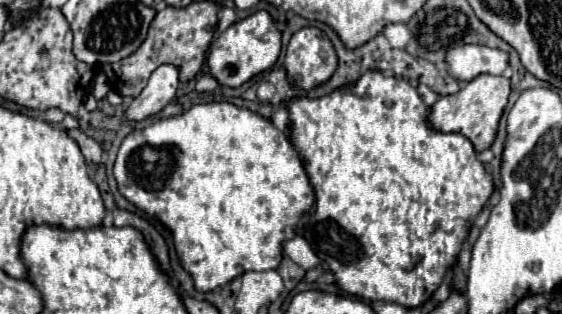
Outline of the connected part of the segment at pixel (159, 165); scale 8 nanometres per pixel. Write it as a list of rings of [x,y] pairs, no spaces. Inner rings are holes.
[[[220,101],[220,103],[202,103],[202,105],[192,105],[186,113],[182,115],[174,115],[168,119],[158,119],[152,125],[140,129],[140,131],[132,131],[124,137],[118,155],[116,155],[116,163],[114,163],[114,177],[118,183],[118,191],[136,207],[140,207],[146,215],[156,215],[172,233],[174,245],[176,245],[176,253],[180,259],[180,265],[192,275],[194,279],[194,287],[196,291],[212,291],[220,285],[230,283],[232,279],[240,277],[246,271],[268,271],[268,269],[276,269],[282,261],[282,241],[292,239],[296,235],[296,223],[300,219],[300,215],[304,211],[310,209],[310,205],[314,203],[314,189],[312,183],[304,171],[304,165],[296,153],[296,149],[292,147],[292,143],[288,141],[288,137],[278,131],[268,119],[264,119],[258,113],[252,113],[248,109],[240,109],[232,103]]]

